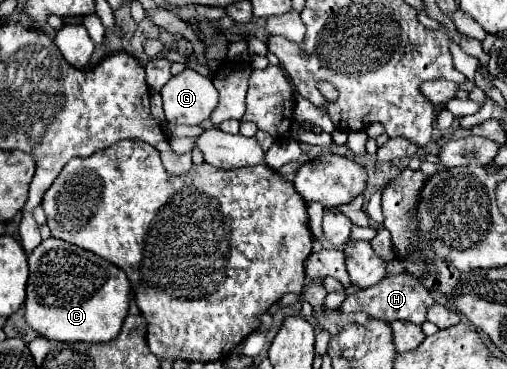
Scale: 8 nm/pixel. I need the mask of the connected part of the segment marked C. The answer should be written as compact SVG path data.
M57 238L43 240L29 254L25 322L55 342L111 342L129 312L131 286L121 268Z

